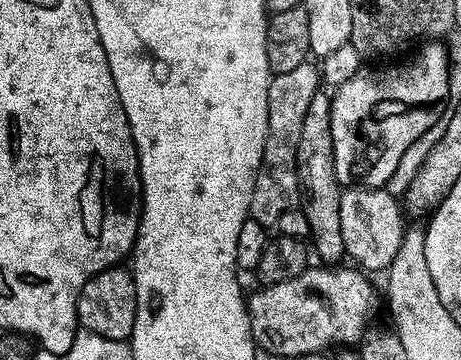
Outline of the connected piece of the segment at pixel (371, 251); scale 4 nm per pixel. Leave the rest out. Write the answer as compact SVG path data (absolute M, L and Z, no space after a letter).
M346 188L340 200L340 228L344 236L346 258L363 271L385 272L400 252L408 222L402 219L404 206L384 188Z

